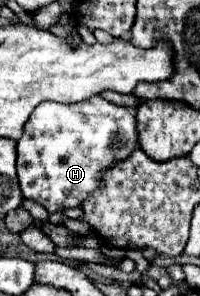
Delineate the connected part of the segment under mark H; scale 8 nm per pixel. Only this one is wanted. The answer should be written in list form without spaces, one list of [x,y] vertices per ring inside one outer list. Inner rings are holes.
[[[92,96],[84,102],[76,104],[58,104],[58,102],[44,102],[40,104],[28,124],[24,126],[24,134],[18,140],[18,180],[26,200],[38,202],[50,214],[62,212],[64,208],[78,208],[96,190],[102,182],[106,170],[110,170],[116,162],[126,160],[138,148],[138,128],[136,116],[126,108],[114,106],[112,102],[104,100],[102,96]]]

